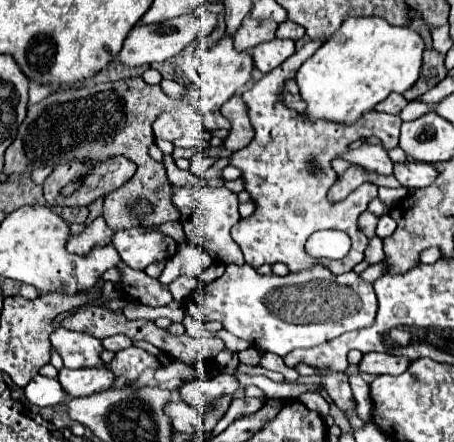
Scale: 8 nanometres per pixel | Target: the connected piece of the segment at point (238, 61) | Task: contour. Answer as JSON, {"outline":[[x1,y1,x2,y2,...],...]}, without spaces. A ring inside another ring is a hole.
{"outline":[[223,36,217,44,213,44,211,48,207,48,201,58,199,58,199,66,197,72,203,78,203,88,199,92,198,110,203,118,203,124,207,130,215,130,215,128,227,128,229,120,225,120,225,116,221,114,221,106,239,90,245,88,245,84,251,80,251,70,253,70,253,58,247,52,239,52,233,46,233,38,231,36]]}

